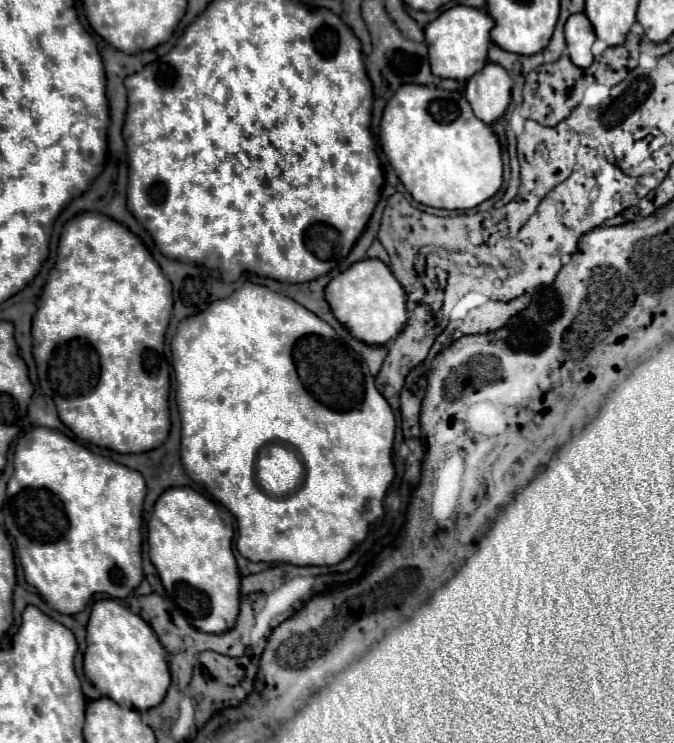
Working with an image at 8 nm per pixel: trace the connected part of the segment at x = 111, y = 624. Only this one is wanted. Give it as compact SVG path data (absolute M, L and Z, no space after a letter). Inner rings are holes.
M114 599L96 601L86 625L86 643L84 673L106 697L122 707L130 705L138 711L156 707L164 699L170 685L166 649L140 615Z

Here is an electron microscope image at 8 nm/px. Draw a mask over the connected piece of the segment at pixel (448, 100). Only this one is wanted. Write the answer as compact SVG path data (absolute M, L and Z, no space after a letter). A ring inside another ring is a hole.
M402 85L384 107L380 121L380 143L402 185L422 205L466 211L478 207L502 187L502 157L498 137L490 125L482 123L472 113L470 103L458 91L446 91L434 85Z

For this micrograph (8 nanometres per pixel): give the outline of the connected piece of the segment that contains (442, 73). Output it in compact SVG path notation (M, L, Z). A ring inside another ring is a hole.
M456 5L442 11L432 23L426 25L426 45L430 69L436 77L466 81L470 75L478 73L486 65L486 53L490 47L490 29L494 21L484 9L474 9L466 5Z

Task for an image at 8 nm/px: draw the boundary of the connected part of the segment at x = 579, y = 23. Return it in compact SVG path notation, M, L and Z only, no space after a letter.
M584 13L570 15L570 19L566 21L566 27L564 27L564 35L566 35L566 49L568 49L570 61L580 69L588 69L592 65L590 47L592 47L596 35L594 35L594 29L592 29L590 21L586 19L586 15Z

